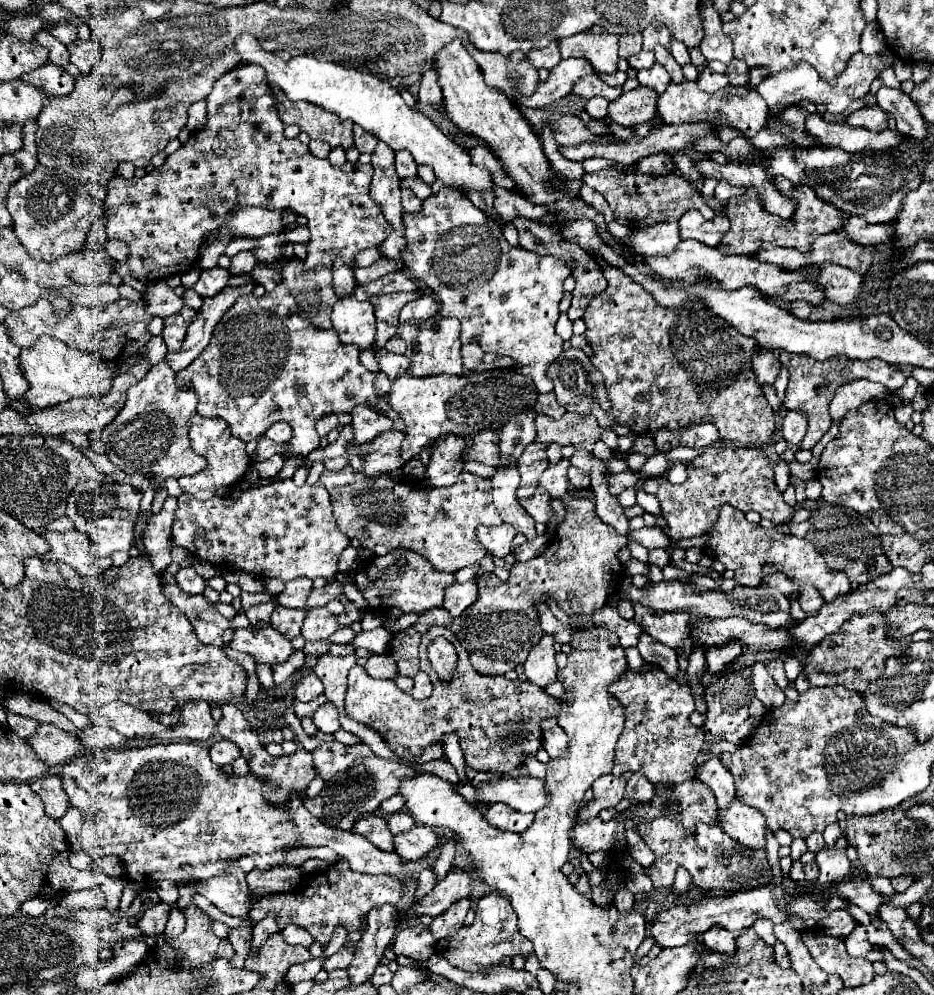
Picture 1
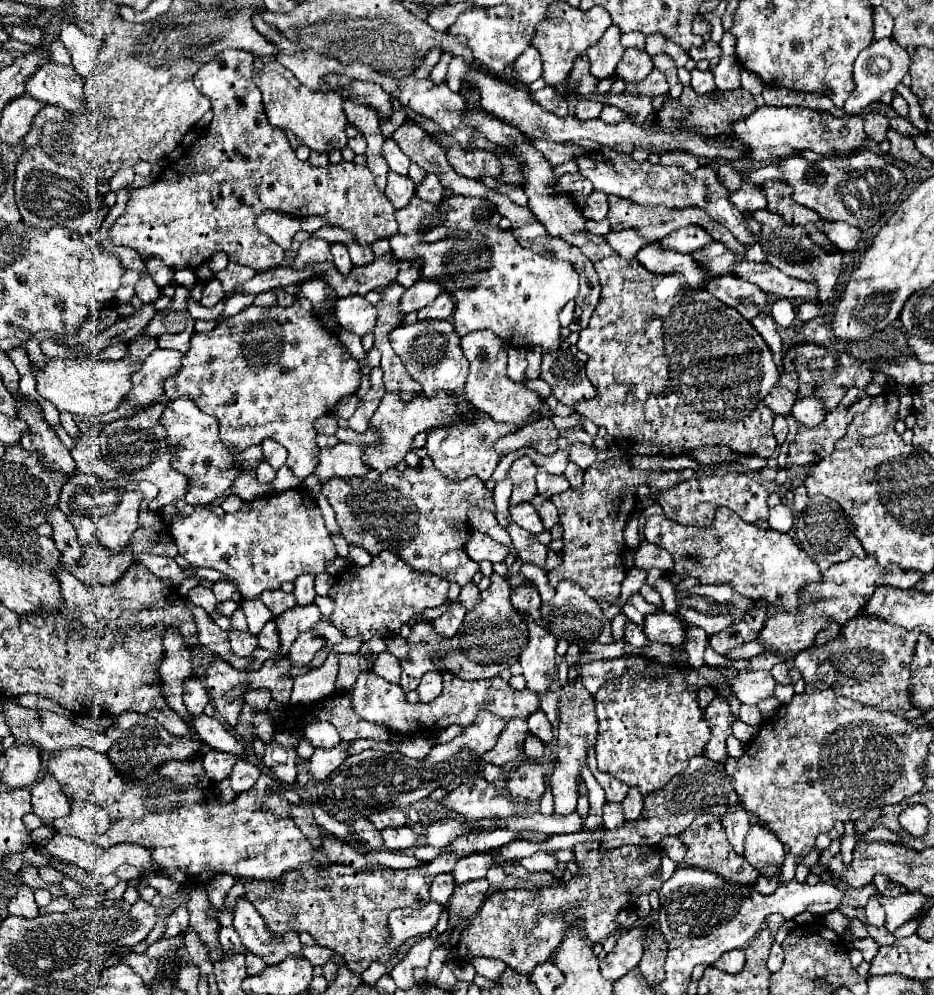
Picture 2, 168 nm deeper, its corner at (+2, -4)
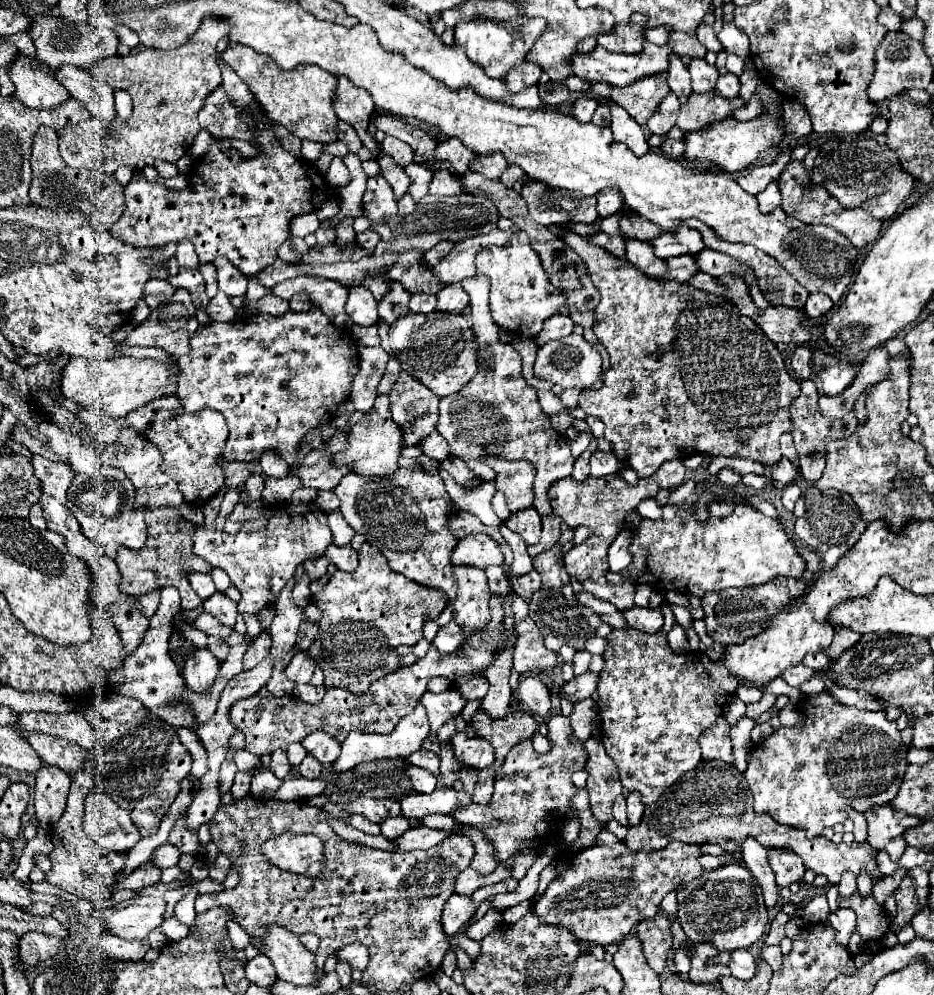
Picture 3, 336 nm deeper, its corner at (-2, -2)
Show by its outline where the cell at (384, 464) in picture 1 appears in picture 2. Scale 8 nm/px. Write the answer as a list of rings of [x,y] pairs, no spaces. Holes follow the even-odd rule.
[[[338,443],[330,451],[320,451],[320,461],[316,465],[316,477],[326,481],[330,477],[364,477],[372,469],[364,463],[366,445],[362,443]]]

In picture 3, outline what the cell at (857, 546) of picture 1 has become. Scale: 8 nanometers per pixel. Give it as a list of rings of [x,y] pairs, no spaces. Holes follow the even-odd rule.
[[[808,487],[804,499],[806,499],[806,515],[796,521],[796,525],[794,525],[796,535],[806,547],[810,547],[812,551],[818,551],[818,555],[822,555],[824,569],[834,569],[838,559],[850,547],[854,547],[854,543],[860,539],[862,531],[866,529],[866,521],[860,517],[852,497],[846,493],[840,493],[834,489],[820,491],[816,487]]]

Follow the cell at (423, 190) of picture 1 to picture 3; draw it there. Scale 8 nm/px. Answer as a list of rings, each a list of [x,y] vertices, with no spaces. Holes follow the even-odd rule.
[[[436,171],[434,179],[430,183],[430,193],[434,195],[460,195],[466,193],[466,187],[460,183],[458,177],[454,177],[450,171]]]

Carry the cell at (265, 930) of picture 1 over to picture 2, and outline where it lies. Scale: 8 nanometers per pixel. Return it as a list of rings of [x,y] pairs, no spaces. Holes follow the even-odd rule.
[[[246,951],[246,969],[248,969],[248,975],[260,973],[264,967],[266,967],[266,963],[264,963],[262,957],[258,957],[258,955]]]

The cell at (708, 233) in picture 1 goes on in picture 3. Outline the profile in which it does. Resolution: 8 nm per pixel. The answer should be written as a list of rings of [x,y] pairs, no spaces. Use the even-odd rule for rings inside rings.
[[[686,225],[678,227],[674,233],[662,233],[648,241],[654,249],[654,255],[660,259],[678,257],[678,255],[696,255],[704,249],[702,237],[696,229],[690,229]]]

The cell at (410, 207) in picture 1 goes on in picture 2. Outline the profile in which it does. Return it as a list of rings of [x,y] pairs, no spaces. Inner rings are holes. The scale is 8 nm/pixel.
[[[394,171],[388,173],[388,185],[386,185],[386,197],[396,209],[402,209],[410,203],[410,197],[414,197],[414,183],[410,177],[402,177]]]

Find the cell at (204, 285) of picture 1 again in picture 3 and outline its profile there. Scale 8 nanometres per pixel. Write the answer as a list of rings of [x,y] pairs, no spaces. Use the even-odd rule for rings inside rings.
[[[222,291],[210,299],[206,313],[212,321],[222,321],[222,323],[232,323],[236,319],[236,307],[232,307],[230,299],[226,295],[222,295]]]

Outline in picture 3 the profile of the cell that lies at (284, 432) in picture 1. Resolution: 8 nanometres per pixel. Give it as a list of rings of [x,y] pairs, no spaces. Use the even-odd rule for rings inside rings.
[[[276,453],[262,455],[258,463],[260,463],[260,467],[264,469],[264,473],[268,477],[286,477],[290,473],[290,467],[286,465],[286,461],[280,455],[276,455]]]

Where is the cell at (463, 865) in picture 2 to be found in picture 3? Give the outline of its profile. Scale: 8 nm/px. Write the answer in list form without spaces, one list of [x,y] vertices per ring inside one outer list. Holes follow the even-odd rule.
[[[552,715],[548,721],[548,739],[552,743],[552,751],[540,755],[534,751],[532,741],[516,743],[510,753],[506,755],[504,765],[494,773],[494,795],[490,805],[469,805],[458,809],[452,817],[460,823],[486,828],[486,837],[496,847],[496,859],[508,859],[520,845],[528,839],[540,839],[536,833],[538,823],[546,823],[548,831],[546,837],[542,835],[544,843],[556,845],[556,861],[570,859],[576,851],[584,851],[594,847],[598,833],[602,831],[604,823],[600,823],[592,811],[588,801],[588,789],[578,789],[572,783],[572,773],[584,769],[588,761],[588,753],[578,737],[572,733],[570,719],[564,715]],[[566,819],[576,819],[580,823],[580,833],[576,841],[566,843],[560,839],[560,825]],[[492,823],[492,825],[490,825]]]

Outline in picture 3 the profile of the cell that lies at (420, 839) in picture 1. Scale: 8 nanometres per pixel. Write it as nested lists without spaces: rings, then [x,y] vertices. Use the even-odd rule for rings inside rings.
[[[402,815],[398,817],[388,817],[380,823],[380,833],[386,837],[386,839],[396,839],[398,835],[402,835],[404,831],[410,829],[410,821]]]

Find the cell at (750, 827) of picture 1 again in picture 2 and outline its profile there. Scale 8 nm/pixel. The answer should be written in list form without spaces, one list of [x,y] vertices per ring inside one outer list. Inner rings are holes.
[[[754,823],[748,829],[748,835],[744,839],[744,859],[760,871],[764,877],[772,877],[778,873],[784,861],[784,845],[778,841],[778,837],[764,825]]]

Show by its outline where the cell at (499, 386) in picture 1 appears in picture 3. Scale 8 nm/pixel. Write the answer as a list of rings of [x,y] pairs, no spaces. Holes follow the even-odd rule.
[[[378,395],[374,401],[374,407],[360,419],[348,433],[348,447],[344,451],[338,451],[332,457],[334,465],[346,465],[354,473],[362,477],[380,477],[380,475],[392,475],[396,471],[396,461],[400,457],[400,441],[402,441],[402,429],[390,419],[390,405],[388,395]]]

